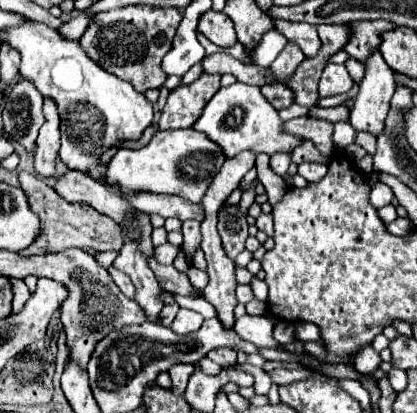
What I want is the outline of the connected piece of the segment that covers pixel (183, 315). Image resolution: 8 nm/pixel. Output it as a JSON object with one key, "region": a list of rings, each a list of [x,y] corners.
{"region":[[[180,309],[180,313],[176,315],[176,319],[172,321],[170,329],[178,335],[188,335],[188,333],[194,333],[200,325],[202,325],[204,317],[196,311],[188,311],[188,309]]]}

